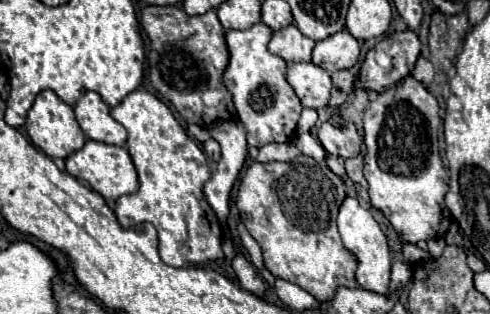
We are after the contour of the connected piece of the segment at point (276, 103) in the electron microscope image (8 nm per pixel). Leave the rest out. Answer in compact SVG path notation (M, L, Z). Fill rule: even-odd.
M263 22L251 26L249 30L243 30L243 32L241 30L229 30L227 32L227 48L229 48L231 58L229 58L229 66L223 74L223 82L229 88L229 92L233 94L233 102L235 102L239 120L243 122L245 132L247 132L247 144L257 146L257 148L261 148L269 142L287 142L293 136L299 114L303 110L301 100L297 98L295 90L289 86L289 82L285 78L287 62L267 50L267 44L269 44L271 36L273 36L273 30L269 26L265 26Z

